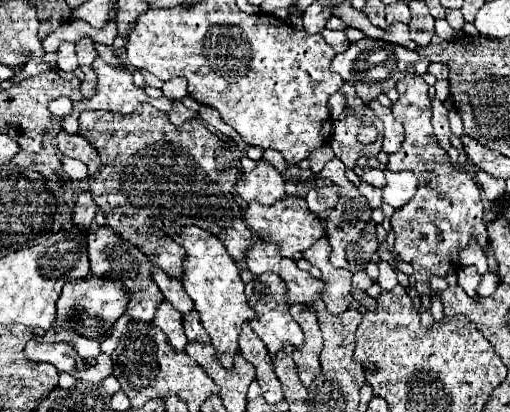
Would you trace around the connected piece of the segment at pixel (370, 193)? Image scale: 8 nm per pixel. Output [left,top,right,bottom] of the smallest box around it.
[359,182,383,208]

